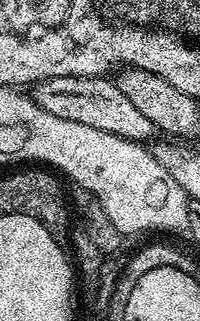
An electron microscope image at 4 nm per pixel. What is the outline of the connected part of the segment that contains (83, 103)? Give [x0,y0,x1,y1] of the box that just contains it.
[35,76,154,142]

